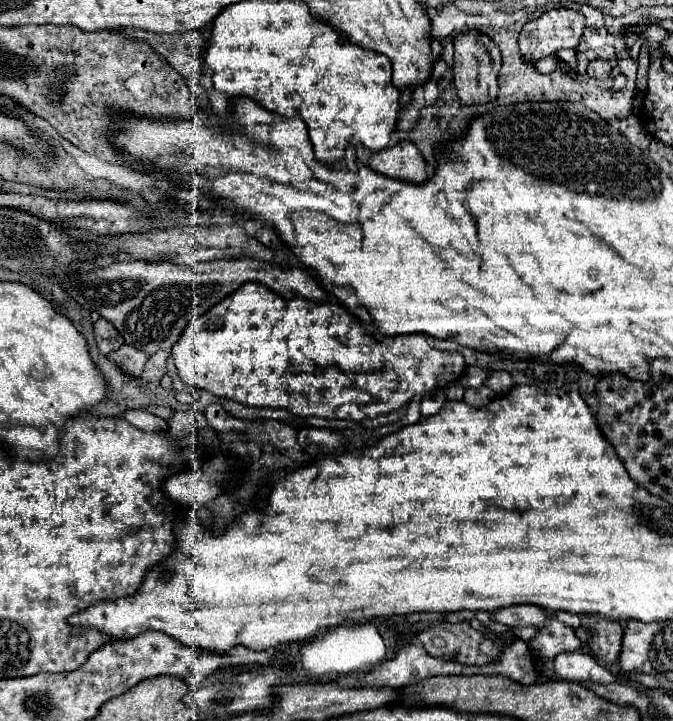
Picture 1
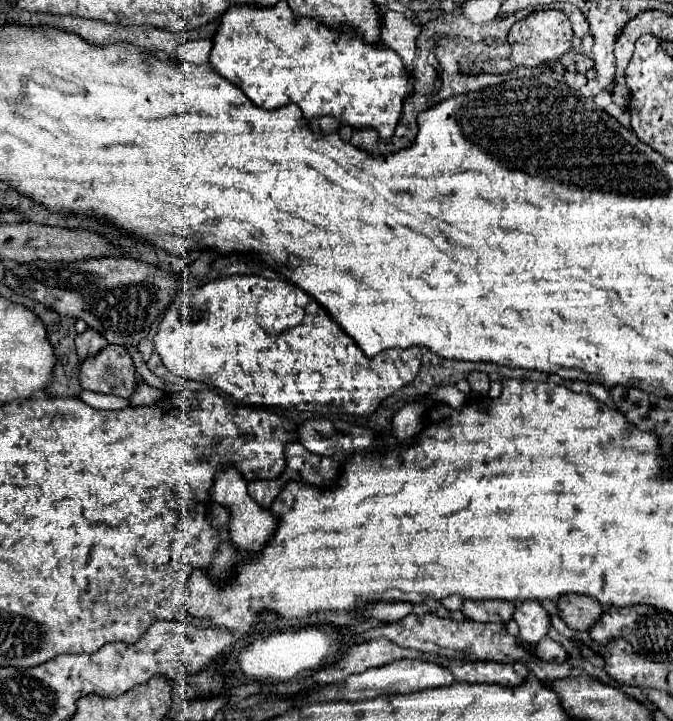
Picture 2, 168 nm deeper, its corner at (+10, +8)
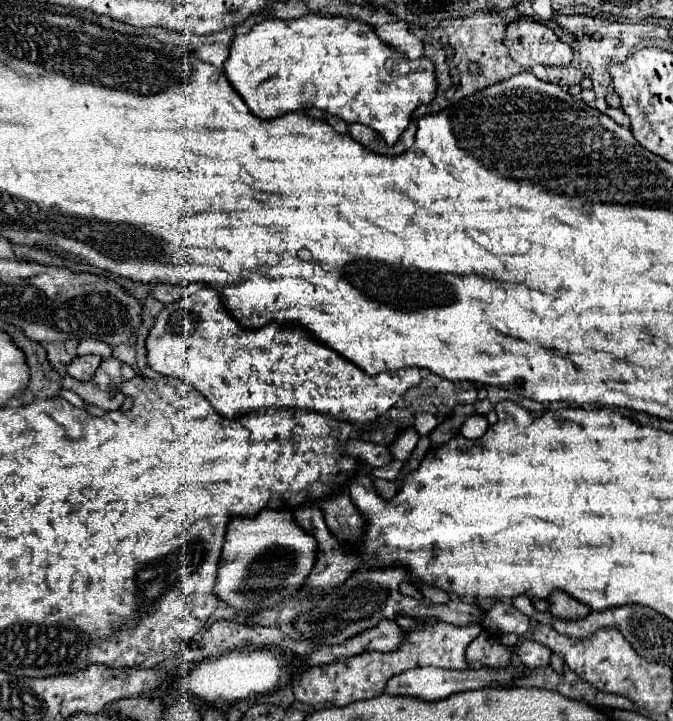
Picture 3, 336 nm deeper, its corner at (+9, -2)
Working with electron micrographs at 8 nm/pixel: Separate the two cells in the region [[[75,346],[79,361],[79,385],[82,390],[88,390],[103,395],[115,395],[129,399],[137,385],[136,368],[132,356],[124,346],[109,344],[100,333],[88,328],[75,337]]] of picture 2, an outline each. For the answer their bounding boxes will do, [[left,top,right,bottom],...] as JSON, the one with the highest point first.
[[75,328,108,362],[79,344,137,399]]

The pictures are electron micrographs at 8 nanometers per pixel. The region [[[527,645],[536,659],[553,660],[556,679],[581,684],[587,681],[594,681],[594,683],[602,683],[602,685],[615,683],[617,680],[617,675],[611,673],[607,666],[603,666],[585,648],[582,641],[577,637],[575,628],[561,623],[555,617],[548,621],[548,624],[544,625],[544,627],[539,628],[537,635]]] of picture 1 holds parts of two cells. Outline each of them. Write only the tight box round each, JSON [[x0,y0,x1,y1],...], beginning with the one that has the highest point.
[[527,617,586,660],[553,649,617,685]]

